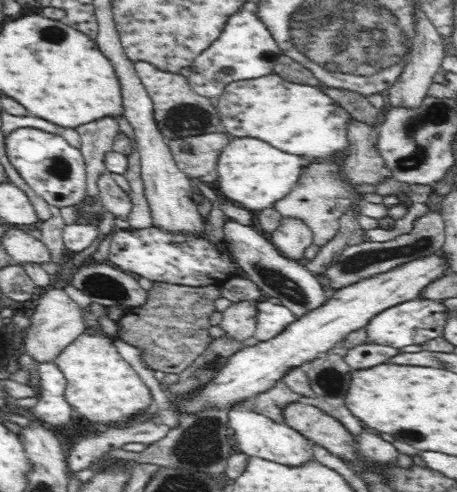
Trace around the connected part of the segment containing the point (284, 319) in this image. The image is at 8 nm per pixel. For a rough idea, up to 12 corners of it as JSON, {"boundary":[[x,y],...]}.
{"boundary":[[257,302],[254,339],[273,339],[297,318],[288,307]]}

